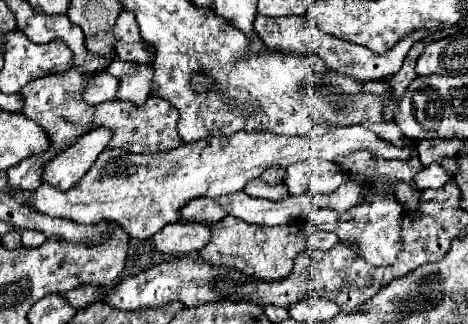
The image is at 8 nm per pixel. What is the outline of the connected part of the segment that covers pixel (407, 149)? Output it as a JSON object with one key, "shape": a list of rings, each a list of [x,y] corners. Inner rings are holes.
{"shape":[[[344,125],[344,127],[326,127],[324,135],[304,135],[304,137],[284,137],[284,135],[272,135],[270,131],[236,131],[230,137],[218,135],[218,137],[206,137],[192,143],[184,143],[168,153],[142,153],[134,155],[120,149],[106,149],[100,153],[100,157],[94,161],[90,171],[66,193],[58,191],[50,185],[40,185],[36,193],[28,199],[32,207],[36,207],[40,213],[46,213],[50,217],[64,217],[78,223],[98,223],[102,219],[116,221],[122,225],[122,229],[138,241],[148,241],[154,233],[158,233],[164,225],[180,221],[180,209],[196,199],[196,197],[220,197],[228,193],[236,193],[244,189],[246,181],[256,179],[266,167],[280,165],[288,167],[298,161],[310,161],[310,159],[326,159],[336,161],[340,157],[348,157],[356,151],[368,151],[372,155],[380,155],[384,159],[408,159],[412,153],[412,147],[416,143],[412,139],[404,139],[404,147],[392,147],[392,143],[384,143],[384,139],[376,137],[372,129],[364,125]]]}

